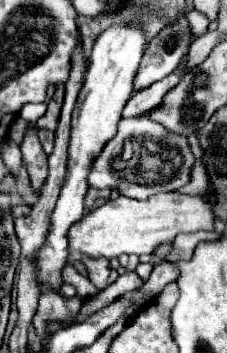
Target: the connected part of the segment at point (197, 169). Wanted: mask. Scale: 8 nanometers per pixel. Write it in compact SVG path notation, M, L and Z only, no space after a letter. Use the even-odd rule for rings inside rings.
M196 161L194 167L192 167L192 173L190 173L192 177L186 183L186 187L180 187L176 191L178 193L184 193L184 195L202 195L206 191L206 187L208 187L208 177L204 175L204 169L202 167L204 167L202 161Z

